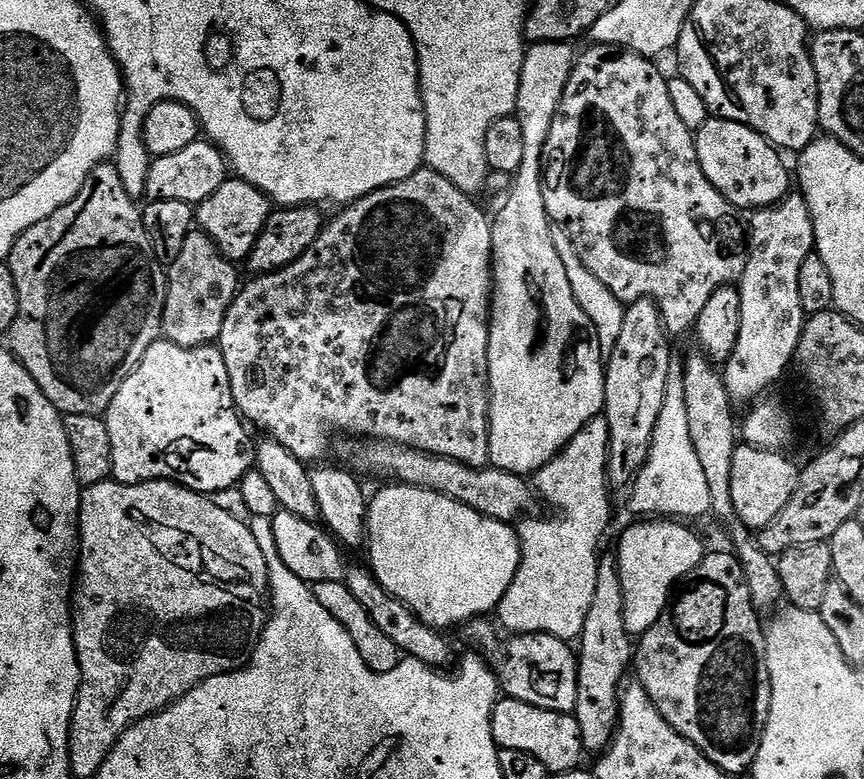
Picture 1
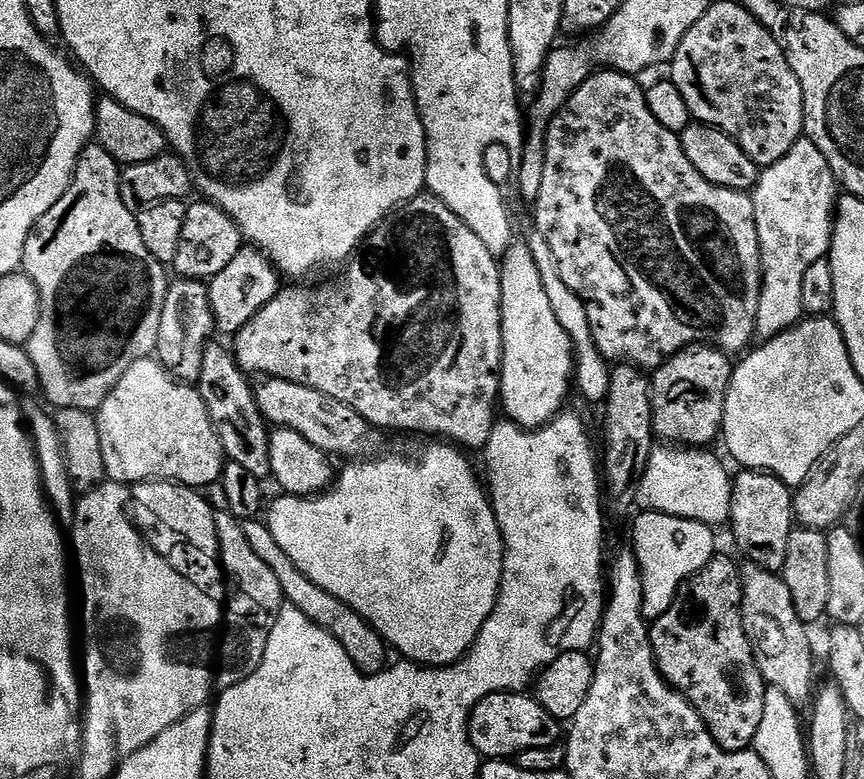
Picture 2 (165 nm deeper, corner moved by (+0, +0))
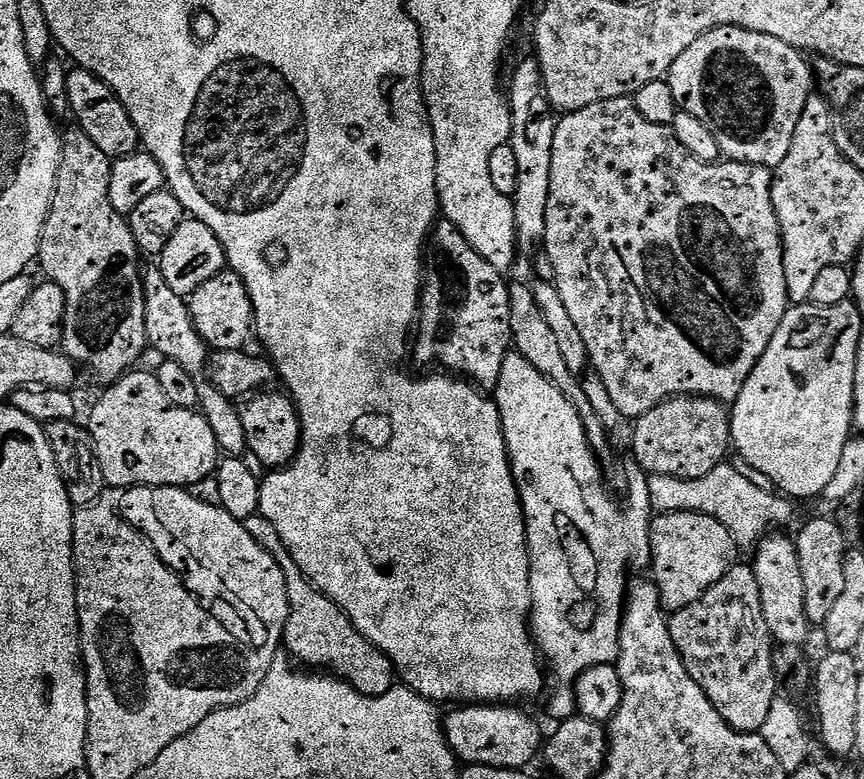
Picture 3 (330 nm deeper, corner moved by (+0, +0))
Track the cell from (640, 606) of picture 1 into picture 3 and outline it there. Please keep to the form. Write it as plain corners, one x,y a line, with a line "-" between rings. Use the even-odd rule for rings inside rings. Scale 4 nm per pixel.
701,512
659,513
651,521
646,540
652,543
651,575
660,591
661,605
669,613
694,603
711,584
722,579
733,563
732,555
738,552
738,545
726,526

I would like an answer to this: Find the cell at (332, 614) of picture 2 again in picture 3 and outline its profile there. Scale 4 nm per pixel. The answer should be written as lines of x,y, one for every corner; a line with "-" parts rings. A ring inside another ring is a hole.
257,514
246,518
242,523
250,538
254,538
254,542
258,542
258,546
262,546
262,550
266,550
266,554
270,554
270,558
274,558
278,566
282,566
288,591
288,621
282,641
287,655
309,669
327,670
333,677
343,678
346,683
367,696
381,696
390,691
397,683
398,672
393,668
388,655
381,648
372,645
329,596
312,587
304,571
284,549
282,538
278,538
278,530
274,530
274,522

